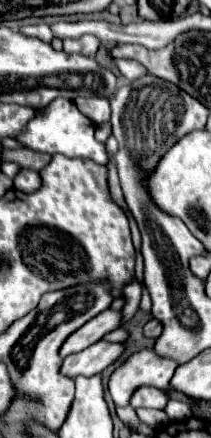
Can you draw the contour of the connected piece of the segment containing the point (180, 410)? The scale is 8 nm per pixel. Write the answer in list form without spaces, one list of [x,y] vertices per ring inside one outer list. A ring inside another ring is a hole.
[[[170,400],[168,406],[164,408],[164,412],[168,414],[170,420],[184,420],[184,418],[190,418],[190,408],[186,402],[180,402],[180,400]]]

